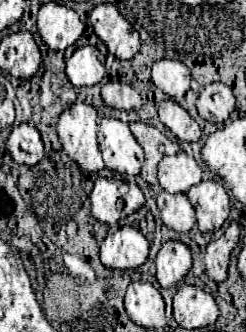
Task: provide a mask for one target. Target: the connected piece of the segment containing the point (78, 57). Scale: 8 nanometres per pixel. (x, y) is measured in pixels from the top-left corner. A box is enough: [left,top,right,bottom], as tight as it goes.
[66,46,106,86]

